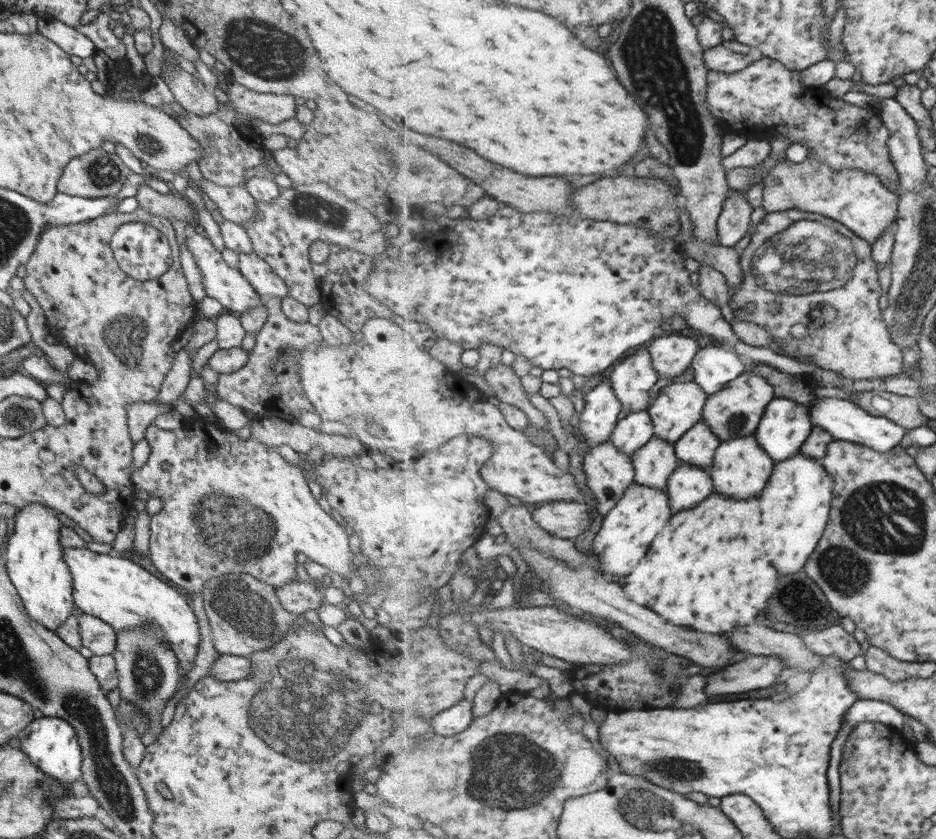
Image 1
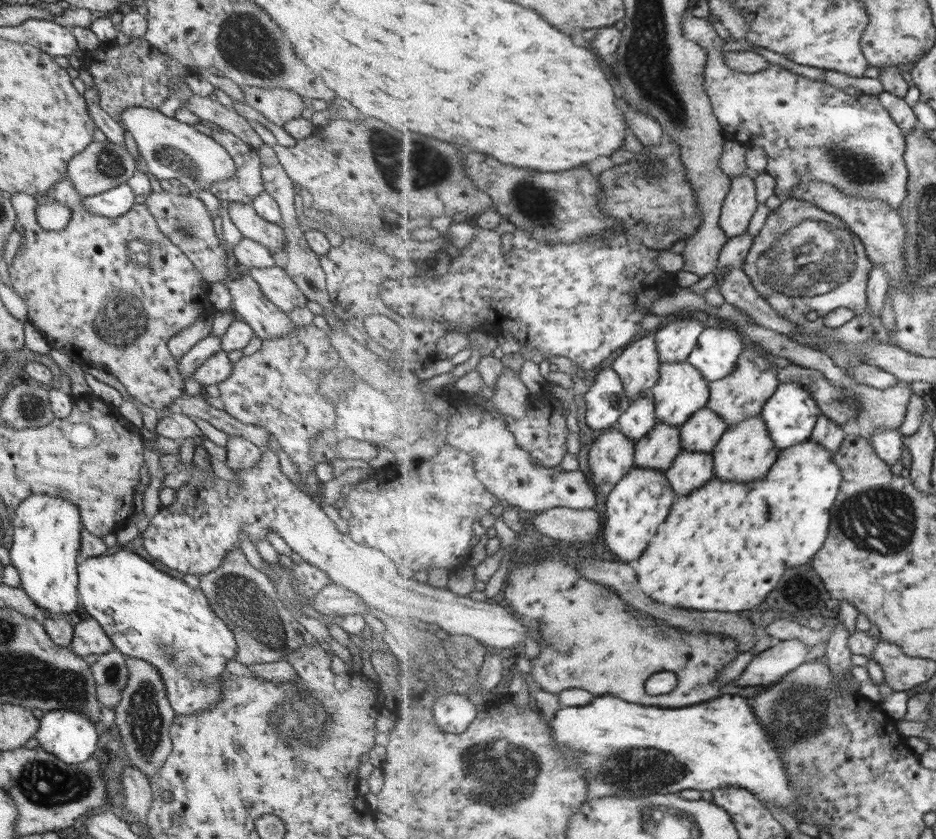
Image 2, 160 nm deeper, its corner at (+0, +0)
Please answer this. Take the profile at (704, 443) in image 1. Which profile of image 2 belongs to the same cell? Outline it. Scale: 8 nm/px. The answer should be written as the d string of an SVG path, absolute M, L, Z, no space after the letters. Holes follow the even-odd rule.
M709 407L695 413L681 428L683 448L711 453L728 431L728 422Z

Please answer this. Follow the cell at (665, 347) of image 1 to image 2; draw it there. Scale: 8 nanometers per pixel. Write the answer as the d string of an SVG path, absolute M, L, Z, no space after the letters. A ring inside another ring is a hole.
M671 317L664 327L655 331L661 362L687 361L699 344L705 324L692 317Z

